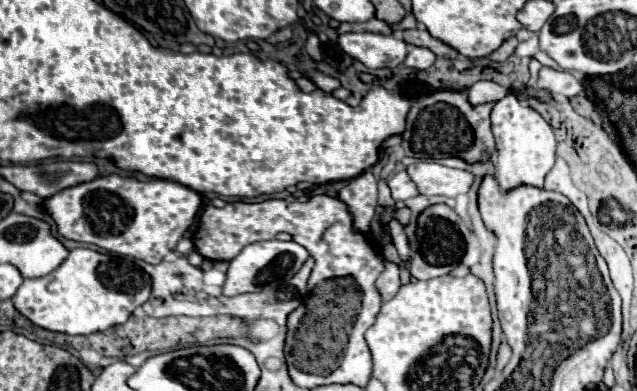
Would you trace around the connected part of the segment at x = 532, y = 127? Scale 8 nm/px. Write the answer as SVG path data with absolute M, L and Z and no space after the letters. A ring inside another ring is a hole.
M509 92L505 98L495 102L491 112L491 128L497 142L493 166L497 170L499 186L503 190L511 190L519 184L541 188L543 178L555 164L555 134L545 118L529 104L519 102L513 92Z

